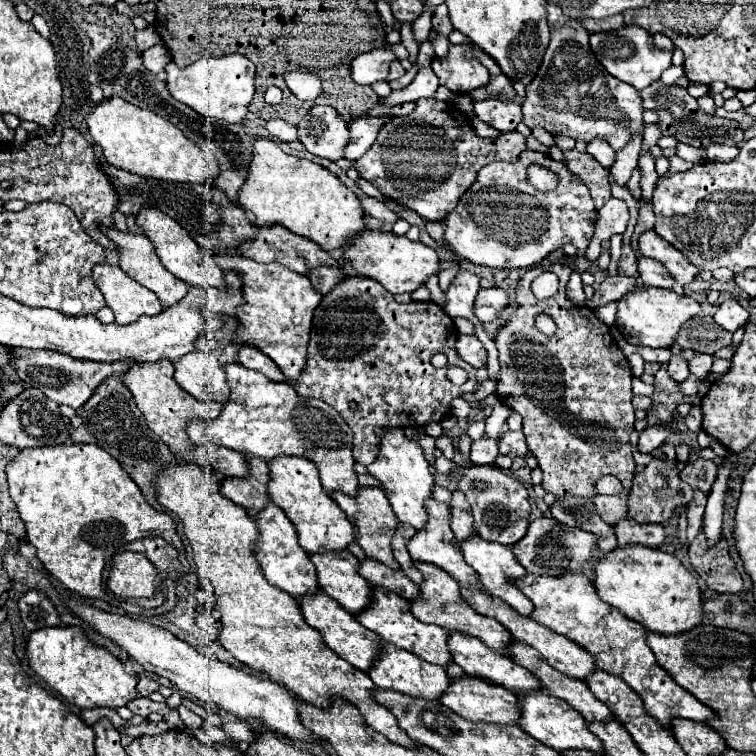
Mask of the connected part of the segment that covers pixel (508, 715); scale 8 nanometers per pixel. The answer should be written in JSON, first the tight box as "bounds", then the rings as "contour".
{"bounds":[439,676,519,724],"contour":[[[463,676],[449,684],[449,692],[439,700],[443,706],[451,708],[455,714],[463,716],[471,722],[491,722],[491,724],[519,724],[519,704],[517,696],[499,684],[491,684],[489,680]]]}

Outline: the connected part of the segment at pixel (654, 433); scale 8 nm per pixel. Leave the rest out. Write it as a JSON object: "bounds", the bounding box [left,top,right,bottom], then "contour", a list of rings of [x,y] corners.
{"bounds":[637,424,671,454],"contour":[[[655,424],[655,426],[647,426],[647,428],[641,432],[637,448],[639,448],[641,454],[651,454],[651,452],[657,450],[663,442],[669,442],[669,440],[671,440],[671,432],[665,430],[663,426]]]}

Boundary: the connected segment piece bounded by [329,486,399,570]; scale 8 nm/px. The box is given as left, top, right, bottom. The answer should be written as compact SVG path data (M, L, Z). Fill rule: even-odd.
M361 486L361 492L357 492L357 496L347 496L343 492L331 492L329 496L337 502L337 506L351 520L353 530L355 530L355 540L359 542L363 552L369 558L379 560L385 566L393 568L393 570L399 570L399 564L395 562L393 552L391 552L391 538L393 538L393 530L397 528L399 520L393 514L393 510L389 508L389 502L387 502L385 494L381 492L381 488L377 488L377 486Z

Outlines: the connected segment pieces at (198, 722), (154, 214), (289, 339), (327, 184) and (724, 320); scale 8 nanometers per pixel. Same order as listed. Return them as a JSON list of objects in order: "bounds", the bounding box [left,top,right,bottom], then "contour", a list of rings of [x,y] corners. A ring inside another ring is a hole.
[{"bounds":[179,705,203,729],"contour":[[[183,705],[179,706],[179,715],[183,722],[189,727],[197,729],[200,728],[203,723],[203,720],[198,715],[194,714]]]},{"bounds":[137,208,225,288],"contour":[[[143,208],[137,214],[137,226],[145,230],[145,236],[151,240],[151,244],[155,246],[155,252],[161,260],[161,264],[175,274],[179,280],[187,282],[189,286],[201,286],[201,288],[225,288],[225,272],[215,264],[213,260],[213,252],[207,252],[203,248],[199,248],[191,236],[167,214],[161,214],[160,210],[153,208]]]},{"bounds":[233,256,321,380],"contour":[[[233,256],[233,272],[243,280],[241,292],[245,300],[245,304],[235,310],[239,330],[233,334],[233,342],[255,346],[267,354],[289,380],[297,380],[305,368],[311,318],[321,302],[321,294],[311,286],[307,276],[299,276],[281,264],[257,264],[255,260]]]},{"bounds":[237,138,365,252],"contour":[[[257,138],[253,144],[253,158],[247,168],[247,180],[239,190],[237,204],[251,212],[255,226],[283,226],[297,236],[317,242],[327,252],[341,248],[345,240],[351,240],[365,228],[361,204],[349,188],[323,166],[289,156],[267,138]]]},{"bounds":[713,298,749,334],"contour":[[[729,298],[729,300],[723,300],[723,302],[721,302],[721,306],[717,308],[713,320],[715,320],[721,328],[725,328],[727,332],[733,334],[737,328],[745,326],[745,322],[749,320],[749,312],[747,312],[737,300]]]}]

